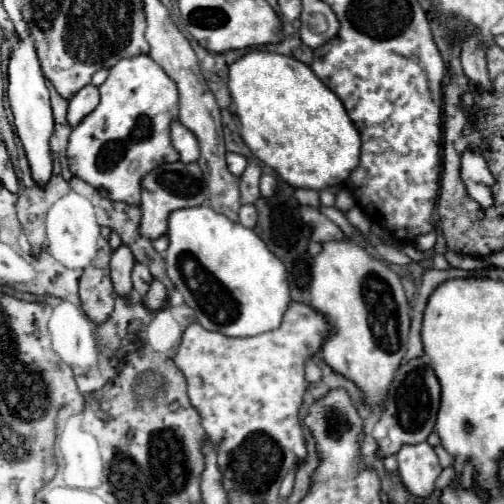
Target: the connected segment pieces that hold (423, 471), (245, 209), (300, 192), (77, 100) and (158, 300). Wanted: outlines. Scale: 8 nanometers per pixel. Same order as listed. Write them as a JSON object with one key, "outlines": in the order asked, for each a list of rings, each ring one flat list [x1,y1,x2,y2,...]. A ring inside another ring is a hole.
{"outlines":[[[427,442,417,446,403,446,397,454,399,476,405,488,419,498,427,498,435,490,435,480,441,474,439,458]],[[253,204,241,206,241,210,239,210,239,222,243,226,249,226,249,228,253,228,257,224,257,212,255,212,255,206]],[[297,188,297,190,295,190,295,198,299,200,301,206,309,206,309,208,319,208,319,206,321,206,321,202,319,202,319,192,315,192,315,190]],[[87,84,85,88,81,88,81,90,69,100,67,122,69,122,71,126,77,126,77,122,81,122,81,118,85,118,89,112,93,112,97,104,99,104,99,90,97,90,97,86]],[[153,282,151,284,151,288,149,288,149,294,147,294,147,298,145,298,145,306,151,310,151,312,157,312,157,310,161,310,163,306,165,306,165,302,167,302,167,290,165,290,165,286,161,284,161,282]]]}

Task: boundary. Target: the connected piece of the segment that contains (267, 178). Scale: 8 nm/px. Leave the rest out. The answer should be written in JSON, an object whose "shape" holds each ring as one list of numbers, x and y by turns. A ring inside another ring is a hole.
{"shape":[[265,172,265,174,261,176,261,184,259,184,259,188,261,188,261,196,263,196,263,198,271,198,271,196,275,194,275,188,277,188,275,174]]}

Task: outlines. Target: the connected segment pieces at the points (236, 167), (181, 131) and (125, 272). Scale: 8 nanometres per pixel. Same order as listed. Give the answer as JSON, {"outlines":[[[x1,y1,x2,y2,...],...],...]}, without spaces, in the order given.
{"outlines":[[[229,152,229,154,227,154,227,166,229,166,229,170,231,170,233,176,239,176,239,174,245,170,247,160,245,160,245,156,241,156,241,154]],[[179,120,171,122,171,140,175,150,181,156,181,162,197,162,199,158,199,142,195,138,195,134,185,128]],[[121,246,111,256,111,280,117,296,131,298,133,282,131,282,131,270,135,266,135,258,127,246]]]}

